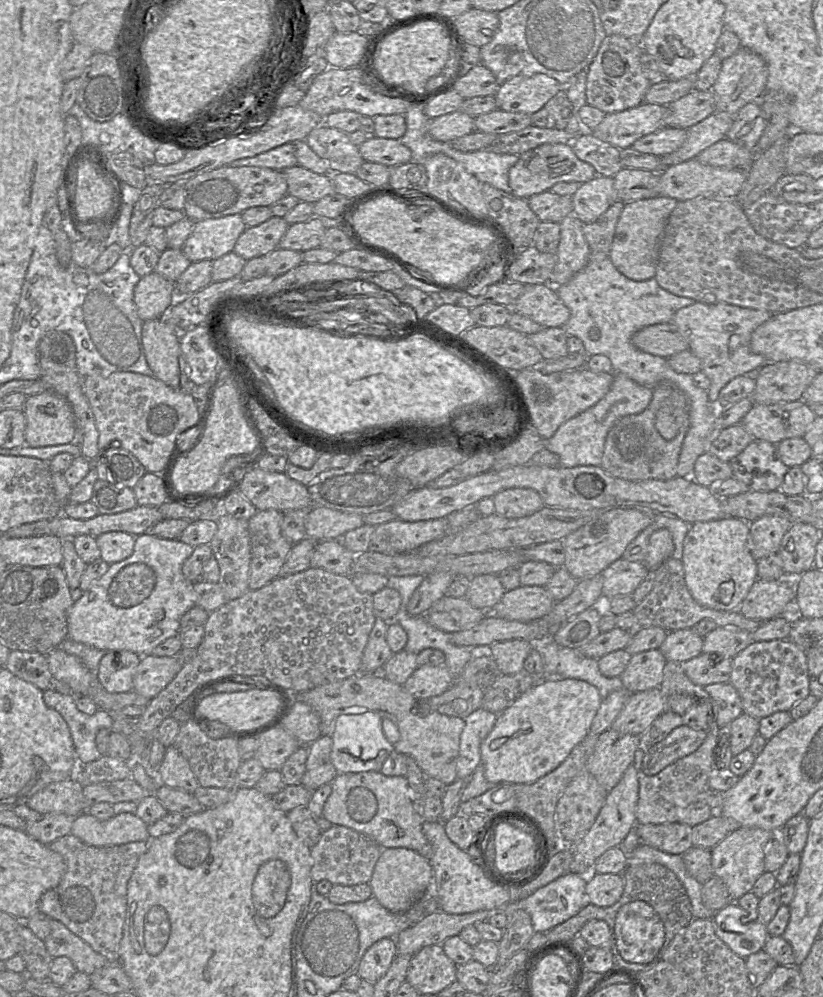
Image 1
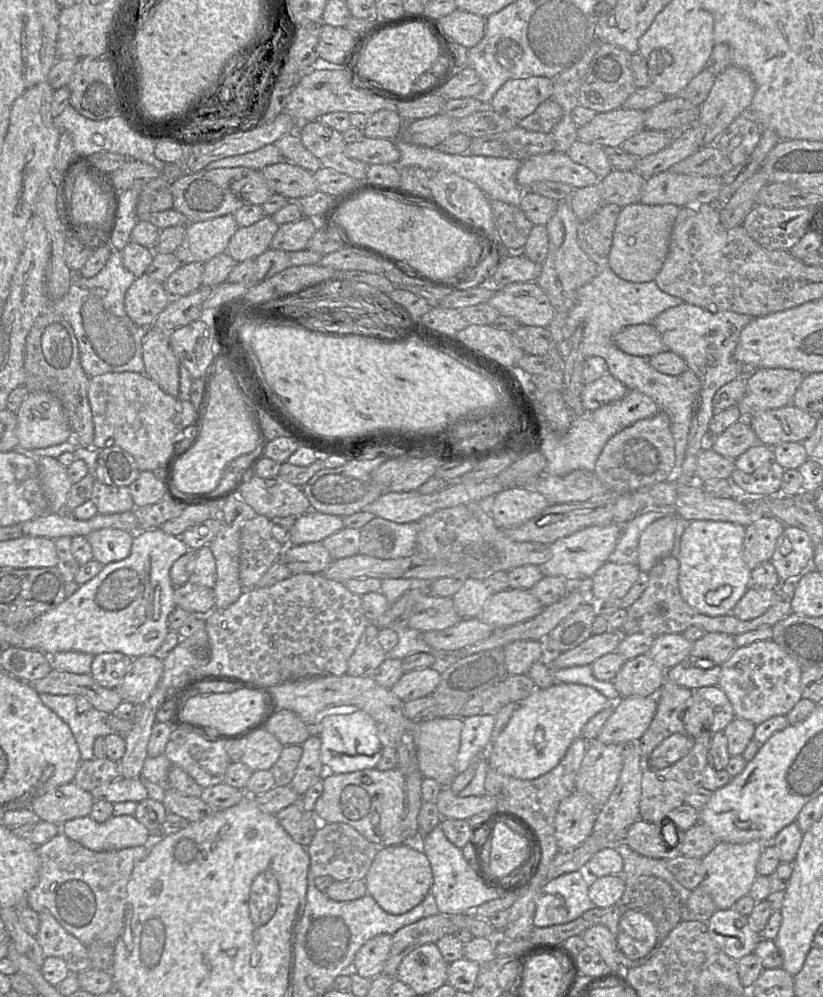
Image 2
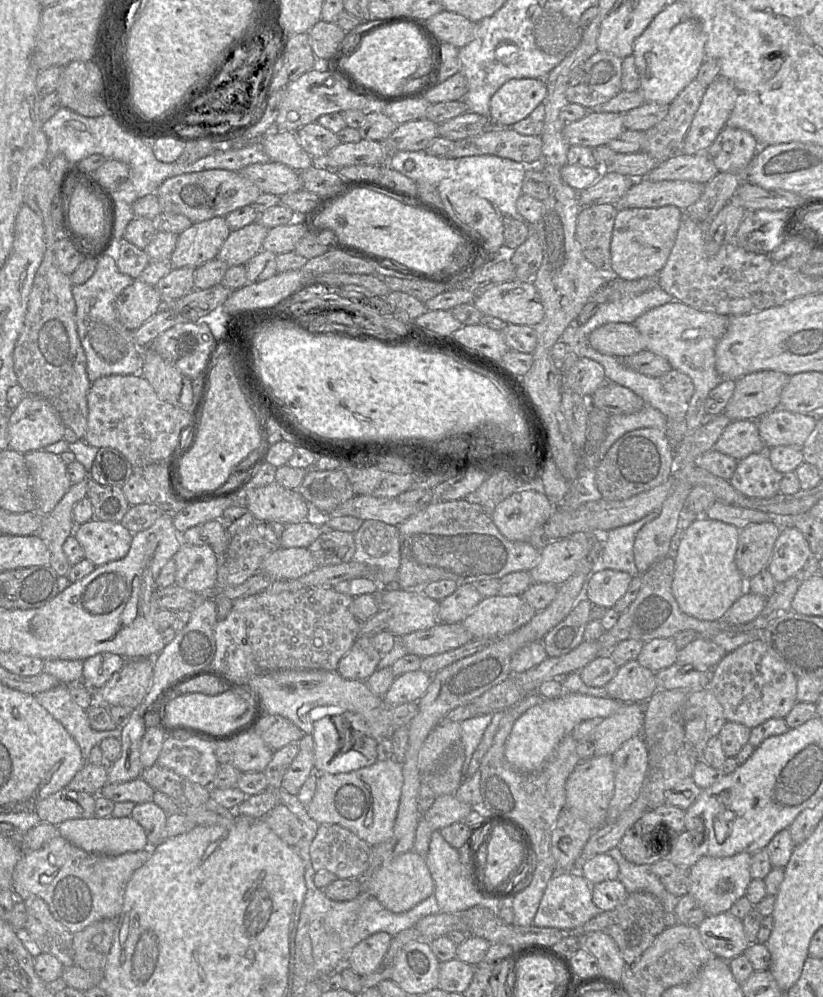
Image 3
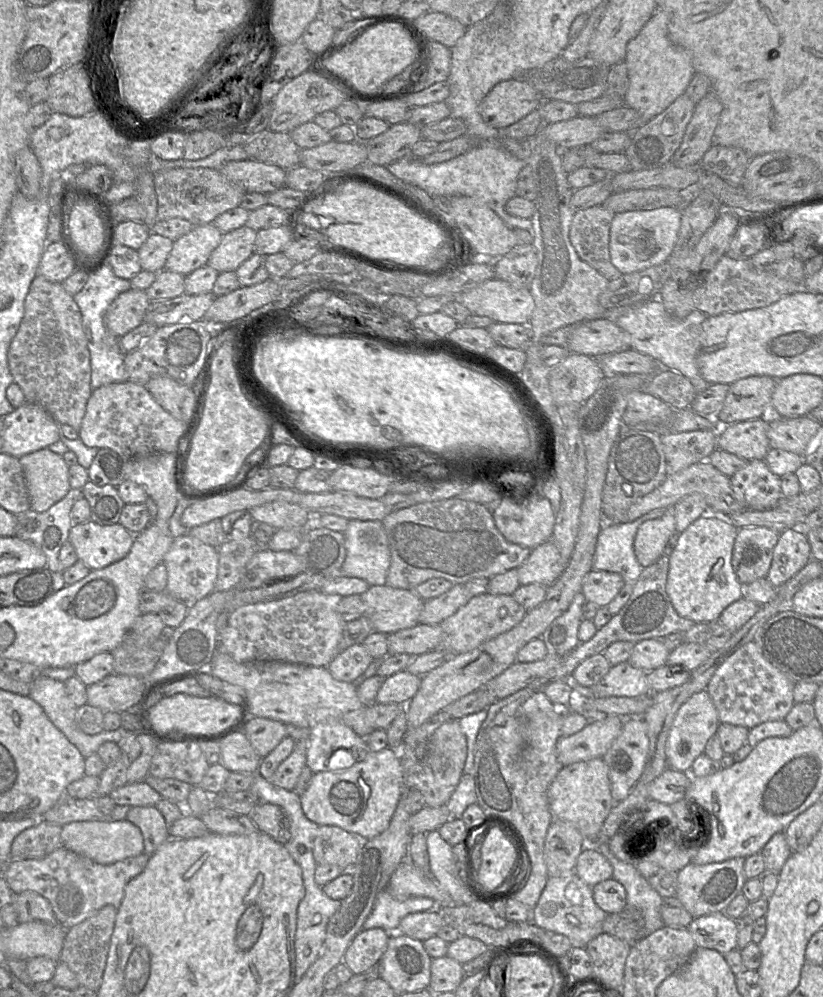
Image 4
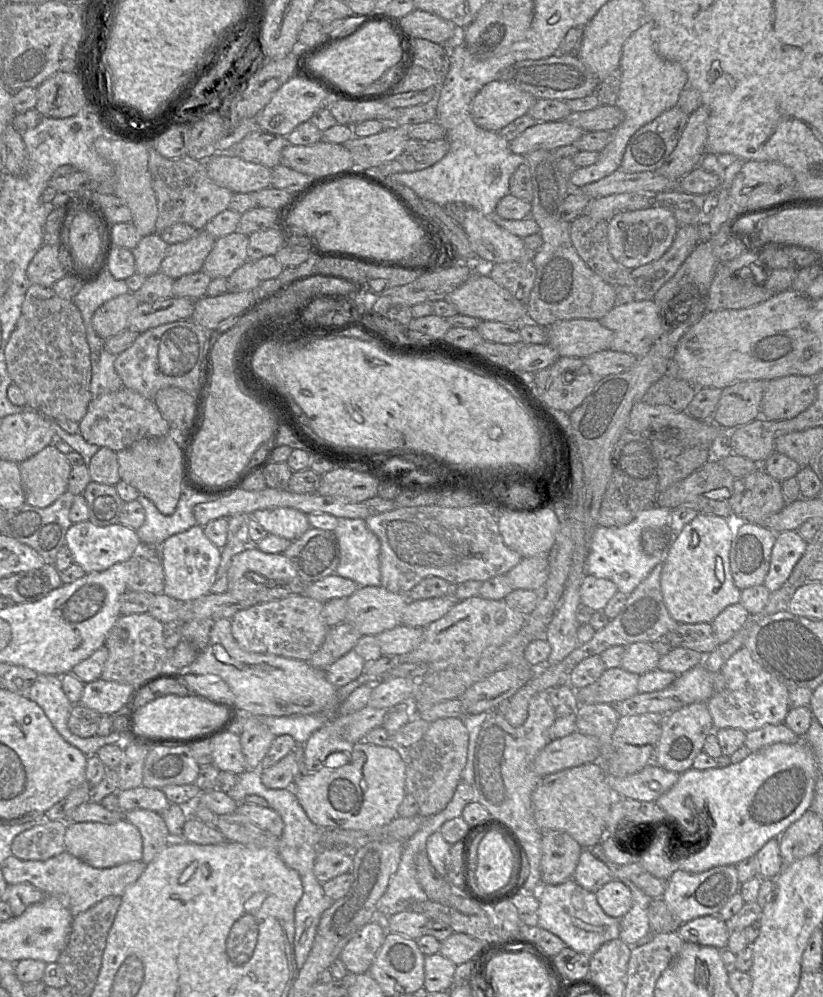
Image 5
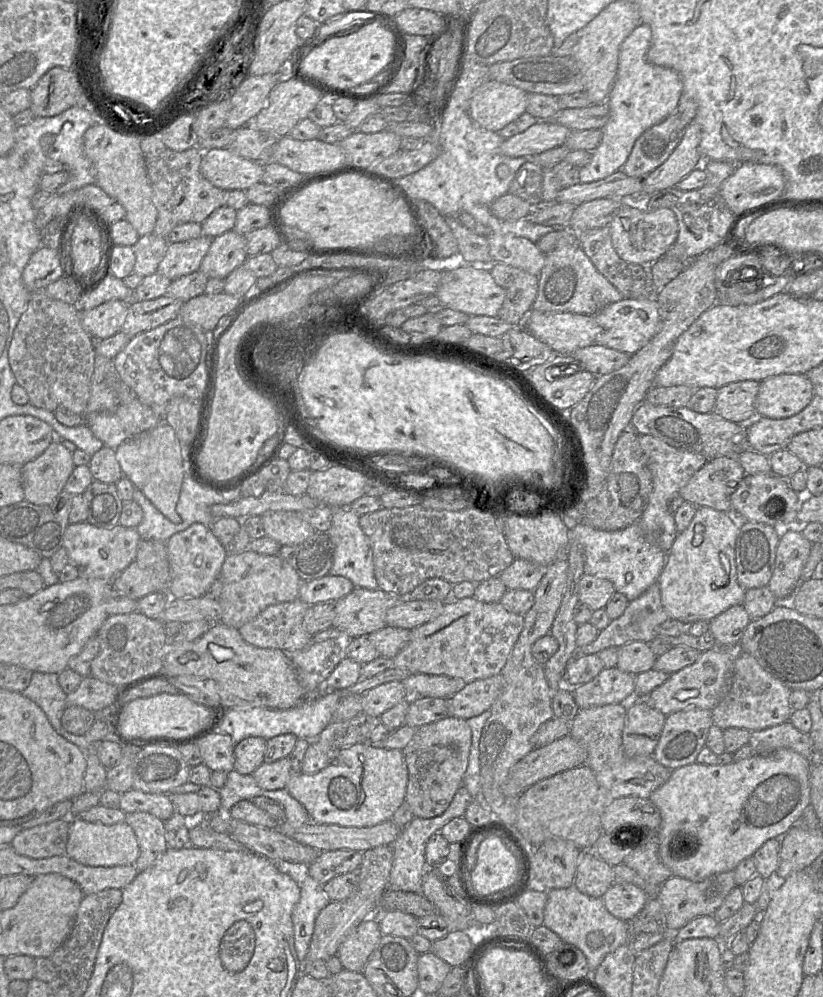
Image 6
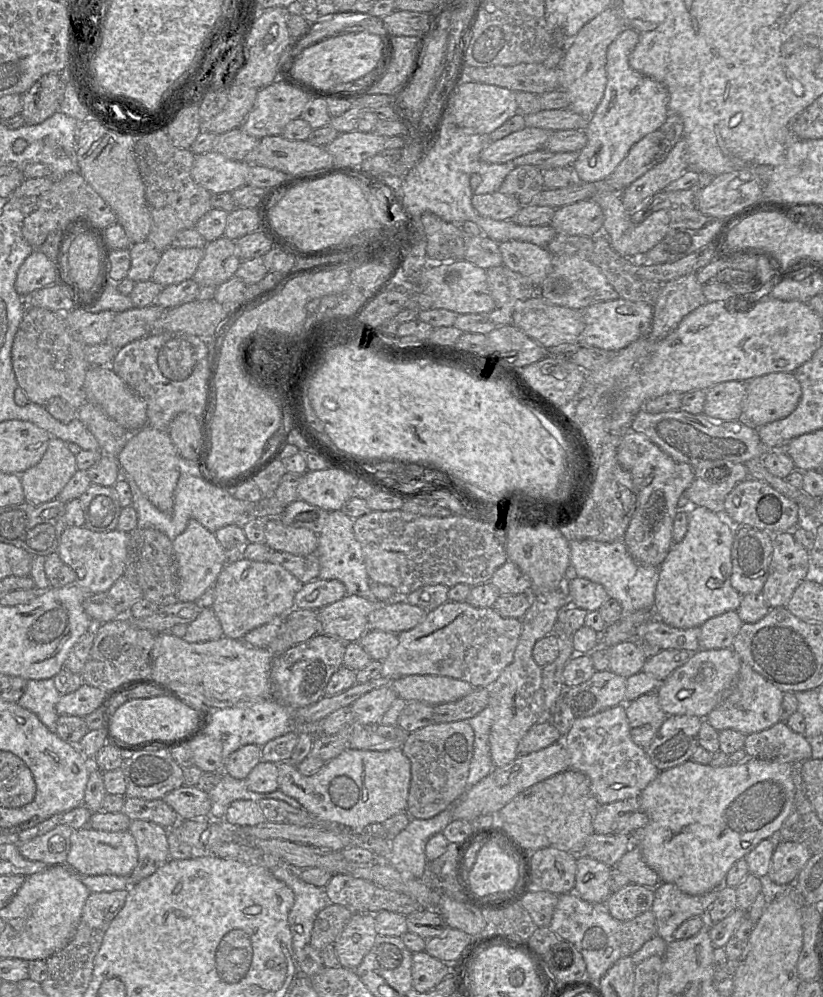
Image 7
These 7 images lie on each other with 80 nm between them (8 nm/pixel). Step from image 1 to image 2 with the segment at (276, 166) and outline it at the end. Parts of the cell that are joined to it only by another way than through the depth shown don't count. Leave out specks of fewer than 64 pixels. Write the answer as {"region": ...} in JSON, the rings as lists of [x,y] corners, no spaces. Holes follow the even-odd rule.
{"region":[[[275,144],[266,145],[254,152],[226,157],[208,164],[205,170],[245,167],[261,170],[266,166],[285,161]]]}

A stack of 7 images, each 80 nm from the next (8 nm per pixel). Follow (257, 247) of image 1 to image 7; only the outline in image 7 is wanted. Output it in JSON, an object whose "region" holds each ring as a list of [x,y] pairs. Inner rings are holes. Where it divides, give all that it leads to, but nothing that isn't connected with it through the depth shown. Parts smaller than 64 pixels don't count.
{"region":[[[223,235],[207,243],[192,279],[201,287],[219,286],[235,276],[241,262],[236,242]]]}

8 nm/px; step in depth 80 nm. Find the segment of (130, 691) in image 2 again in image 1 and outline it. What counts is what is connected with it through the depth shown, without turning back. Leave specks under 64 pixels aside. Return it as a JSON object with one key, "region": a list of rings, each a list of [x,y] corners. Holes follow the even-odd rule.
{"region":[[[144,655],[133,678],[133,690],[151,700],[174,679],[182,666],[183,659],[179,656]]]}

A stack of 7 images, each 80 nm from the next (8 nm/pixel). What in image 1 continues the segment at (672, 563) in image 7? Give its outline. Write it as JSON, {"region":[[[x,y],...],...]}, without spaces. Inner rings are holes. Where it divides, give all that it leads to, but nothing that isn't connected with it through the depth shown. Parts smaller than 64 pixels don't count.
{"region":[[[738,518],[690,524],[681,561],[686,586],[698,604],[721,611],[739,608],[758,579],[757,561],[749,550],[749,533],[749,523]]]}

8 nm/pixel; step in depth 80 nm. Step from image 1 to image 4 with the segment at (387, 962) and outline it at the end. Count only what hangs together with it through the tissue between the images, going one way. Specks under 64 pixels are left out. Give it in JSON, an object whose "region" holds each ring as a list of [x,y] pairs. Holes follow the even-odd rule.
{"region":[[[382,928],[361,930],[345,951],[343,963],[353,975],[362,974],[379,963],[391,933]]]}

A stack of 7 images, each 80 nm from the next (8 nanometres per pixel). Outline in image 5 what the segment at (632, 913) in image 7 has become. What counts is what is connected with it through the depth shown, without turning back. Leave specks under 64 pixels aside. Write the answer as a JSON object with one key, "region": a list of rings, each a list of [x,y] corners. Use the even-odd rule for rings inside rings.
{"region":[[[612,879],[595,894],[603,911],[616,919],[622,918],[632,906],[632,893],[620,879]]]}

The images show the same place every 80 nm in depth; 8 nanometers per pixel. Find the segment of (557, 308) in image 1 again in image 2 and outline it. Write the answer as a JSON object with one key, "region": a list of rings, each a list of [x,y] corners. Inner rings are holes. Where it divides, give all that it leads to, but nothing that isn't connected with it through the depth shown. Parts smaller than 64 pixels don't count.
{"region":[[[515,282],[498,289],[487,302],[500,315],[515,318],[521,326],[547,327],[554,309],[536,282]]]}

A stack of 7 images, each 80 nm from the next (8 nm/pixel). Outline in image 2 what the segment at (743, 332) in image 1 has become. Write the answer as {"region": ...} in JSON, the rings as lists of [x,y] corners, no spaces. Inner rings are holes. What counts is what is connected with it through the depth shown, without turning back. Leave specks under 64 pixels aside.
{"region":[[[684,302],[664,310],[652,322],[660,333],[666,350],[682,357],[688,369],[693,371],[701,382],[701,389],[693,403],[685,458],[682,466],[671,478],[678,483],[697,483],[695,481],[697,458],[707,447],[709,423],[714,415],[713,396],[717,390],[736,378],[745,378],[756,370],[755,367],[747,367],[734,357],[740,333],[751,319],[752,317],[747,314],[728,310],[711,312],[703,307]]]}

